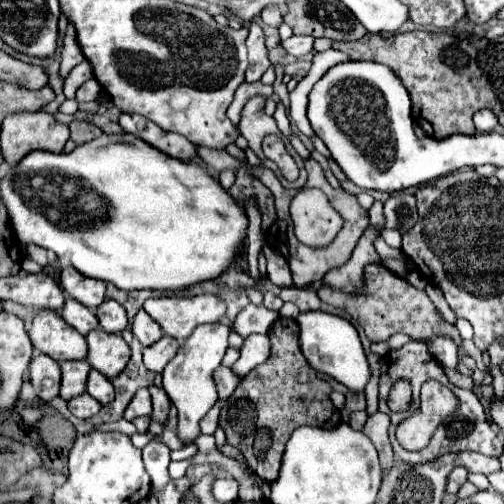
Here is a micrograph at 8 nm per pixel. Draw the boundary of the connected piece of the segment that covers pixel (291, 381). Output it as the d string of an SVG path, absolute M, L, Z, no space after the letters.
M280 317L272 325L272 331L268 333L268 337L270 337L270 343L272 343L270 359L266 363L254 367L244 377L244 383L240 383L240 387L236 387L236 391L230 395L230 399L226 399L222 403L218 423L224 429L226 439L228 439L230 445L232 445L232 439L236 437L234 447L240 449L240 453L244 455L246 465L252 469L252 473L256 473L258 477L262 477L268 483L274 483L278 479L282 453L284 453L286 441L290 439L292 431L302 427L302 425L332 429L332 427L338 427L342 423L342 415L330 401L332 387L316 375L316 371L308 365L308 361L302 355L302 349L300 349L300 343L298 343L298 323L294 319L282 319Z

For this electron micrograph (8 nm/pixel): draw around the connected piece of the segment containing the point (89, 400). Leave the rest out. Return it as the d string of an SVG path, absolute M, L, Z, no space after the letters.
M82 393L82 395L78 395L78 397L74 397L74 399L70 399L68 401L68 409L76 415L76 417L80 417L80 419L90 419L90 417L94 417L98 411L100 411L100 401L96 401L92 395L88 395L88 393Z

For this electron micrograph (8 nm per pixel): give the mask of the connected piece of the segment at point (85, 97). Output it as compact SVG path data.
M88 79L86 83L82 83L80 87L78 87L78 91L76 91L76 101L80 103L80 101L94 101L94 99L98 99L98 93L102 91L102 87L100 87L100 83L96 81L96 79Z

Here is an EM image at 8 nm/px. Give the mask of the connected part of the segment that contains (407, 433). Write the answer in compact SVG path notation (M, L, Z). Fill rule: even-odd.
M428 379L422 385L420 399L420 413L413 413L396 429L397 441L408 451L419 451L426 447L444 419L454 415L454 411L458 409L456 395L436 379Z

